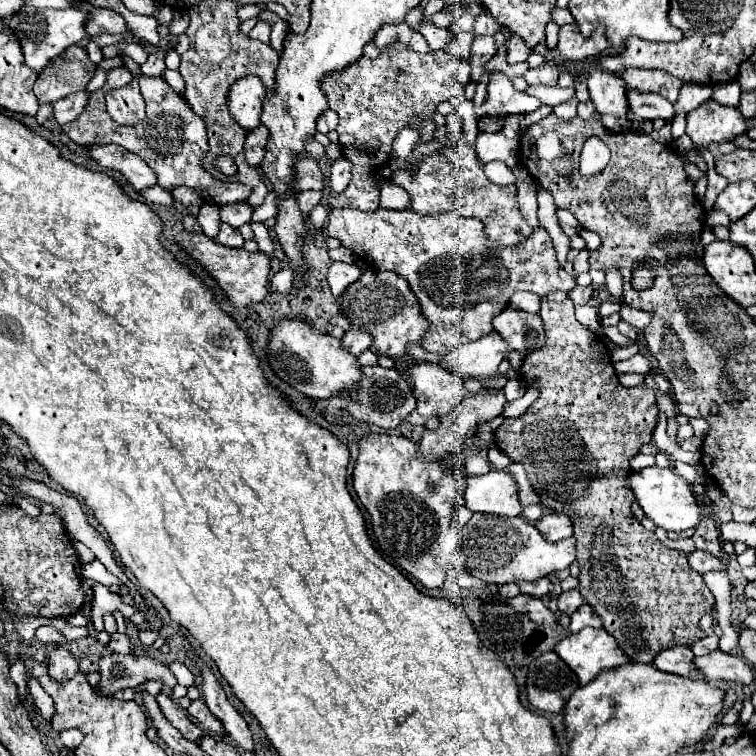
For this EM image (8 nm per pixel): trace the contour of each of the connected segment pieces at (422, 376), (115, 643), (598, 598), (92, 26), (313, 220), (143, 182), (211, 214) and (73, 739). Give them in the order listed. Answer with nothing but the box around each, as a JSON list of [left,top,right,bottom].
[[406,364,464,424],[110,632,130,654],[494,290,714,664],[78,4,148,44],[310,202,332,228],[88,144,158,190],[198,204,220,238],[60,730,82,750]]

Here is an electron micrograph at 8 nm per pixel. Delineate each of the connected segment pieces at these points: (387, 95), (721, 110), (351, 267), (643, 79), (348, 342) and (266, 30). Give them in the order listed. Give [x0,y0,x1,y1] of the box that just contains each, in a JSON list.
[[324,44,470,210],[686,100,748,148],[326,262,360,300],[622,68,682,102],[342,328,372,356],[248,22,270,44]]

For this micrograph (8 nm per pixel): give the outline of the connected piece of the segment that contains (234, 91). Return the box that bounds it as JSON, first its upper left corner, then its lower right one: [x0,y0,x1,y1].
[228,76,266,132]

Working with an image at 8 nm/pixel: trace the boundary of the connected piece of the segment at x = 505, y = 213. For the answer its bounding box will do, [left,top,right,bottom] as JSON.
[390,146,532,246]

